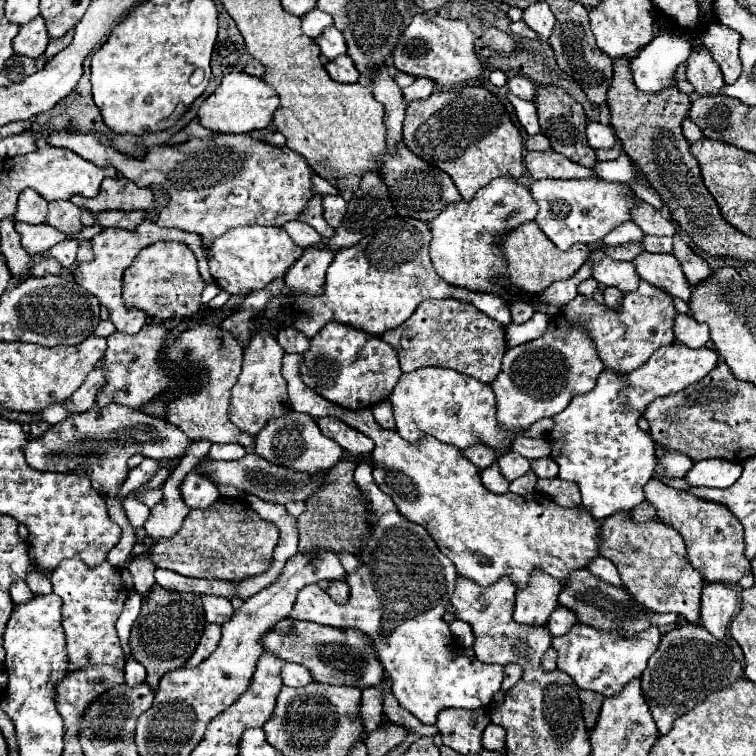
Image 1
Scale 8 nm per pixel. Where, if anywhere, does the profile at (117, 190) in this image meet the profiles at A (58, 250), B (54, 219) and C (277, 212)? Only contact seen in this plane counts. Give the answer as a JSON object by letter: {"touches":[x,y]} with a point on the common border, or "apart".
{"A":"apart","B":{"touches":[74,203]},"C":{"touches":[134,181]}}

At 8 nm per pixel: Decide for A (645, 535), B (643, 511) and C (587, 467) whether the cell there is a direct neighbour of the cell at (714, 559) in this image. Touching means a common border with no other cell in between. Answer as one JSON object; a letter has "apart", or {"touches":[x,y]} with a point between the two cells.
{"A":{"touches":[685,549]},"B":{"touches":[655,508]},"C":{"touches":[645,486]}}

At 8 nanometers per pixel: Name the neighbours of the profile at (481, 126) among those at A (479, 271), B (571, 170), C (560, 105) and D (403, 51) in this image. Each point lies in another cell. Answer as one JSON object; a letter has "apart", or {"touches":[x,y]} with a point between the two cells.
{"A":{"touches":[489,183]},"B":{"touches":[523,159]},"C":"apart","D":{"touches":[457,86]}}

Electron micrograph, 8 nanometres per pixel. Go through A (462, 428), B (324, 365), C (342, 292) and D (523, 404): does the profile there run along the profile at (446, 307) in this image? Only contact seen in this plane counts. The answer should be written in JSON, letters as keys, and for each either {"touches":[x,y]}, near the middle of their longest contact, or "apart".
{"A":{"touches":[452,369]},"B":{"touches":[396,352]},"C":{"touches":[443,299]},"D":{"touches":[500,367]}}

